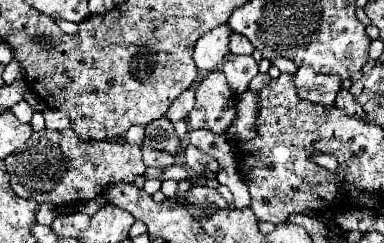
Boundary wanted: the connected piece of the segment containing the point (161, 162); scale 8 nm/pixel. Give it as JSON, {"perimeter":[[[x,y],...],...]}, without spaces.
{"perimeter":[[[142,146],[144,150],[144,164],[146,166],[152,166],[152,168],[168,168],[174,164],[174,156],[164,152],[164,150],[156,150],[156,148],[148,148],[148,146]]]}

